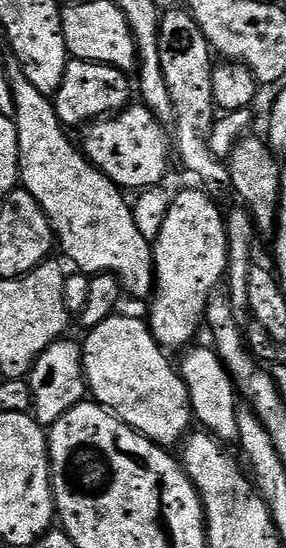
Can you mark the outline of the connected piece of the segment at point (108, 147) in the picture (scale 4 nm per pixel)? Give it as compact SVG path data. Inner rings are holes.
M132 104L127 108L99 119L83 131L84 155L102 171L110 181L125 192L143 192L156 188L168 174L170 138L164 135L165 127L159 118L143 104Z

